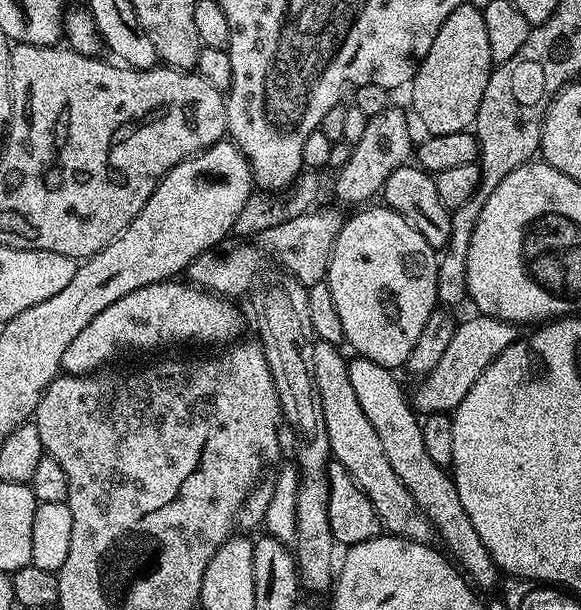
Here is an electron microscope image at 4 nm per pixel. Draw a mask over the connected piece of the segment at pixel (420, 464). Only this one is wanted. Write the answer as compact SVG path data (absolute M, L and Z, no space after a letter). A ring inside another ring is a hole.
M363 358L348 360L350 386L354 386L354 395L362 405L362 414L366 414L370 426L374 426L374 431L382 441L382 450L386 450L386 458L390 461L394 474L398 474L402 486L410 490L419 508L424 509L435 535L444 539L443 547L458 565L461 573L477 589L495 589L500 576L499 569L486 546L482 546L482 538L478 538L478 530L474 530L470 514L466 514L465 508L462 507L462 498L458 498L455 480L445 469L432 461L430 453L426 451L426 445L422 442L421 421L406 392L404 396L403 390L400 389L396 375L393 369L384 368L378 362L370 362Z

